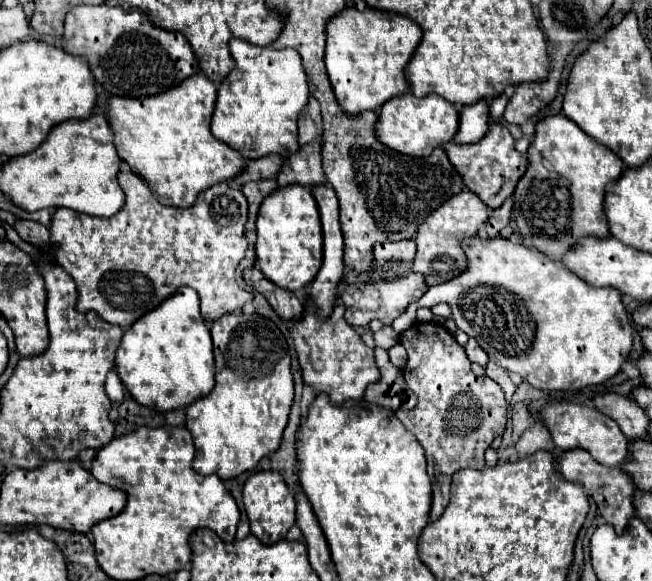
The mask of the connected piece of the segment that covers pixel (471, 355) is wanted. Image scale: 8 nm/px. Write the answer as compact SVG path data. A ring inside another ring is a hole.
M468 339L468 343L466 343L466 355L468 355L468 359L472 361L472 363L478 363L478 365L486 365L488 363L488 355L482 351L482 347L474 341L474 339Z

